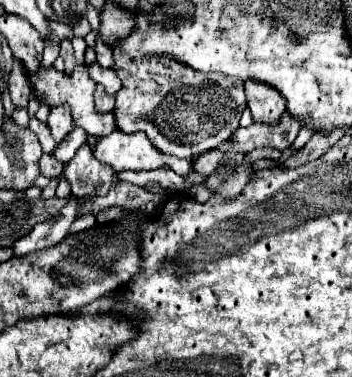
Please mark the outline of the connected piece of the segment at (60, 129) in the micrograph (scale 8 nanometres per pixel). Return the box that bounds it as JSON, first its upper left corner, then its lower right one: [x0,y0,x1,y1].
[48,105,74,145]

